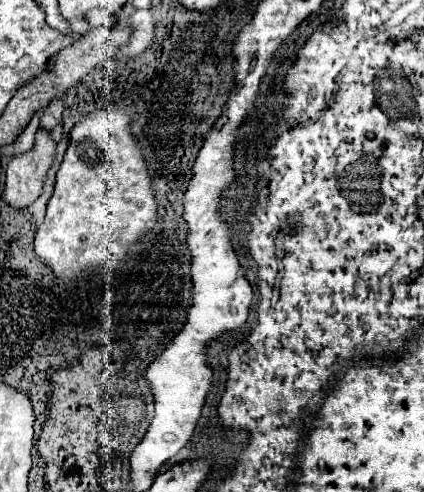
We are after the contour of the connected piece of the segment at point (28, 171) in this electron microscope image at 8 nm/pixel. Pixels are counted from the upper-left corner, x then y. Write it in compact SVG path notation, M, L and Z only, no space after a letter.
M38 130L34 148L10 160L2 200L14 210L30 208L42 196L54 160L56 144L46 132Z

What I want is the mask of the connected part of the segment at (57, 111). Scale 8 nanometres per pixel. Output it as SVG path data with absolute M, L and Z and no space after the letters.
M54 98L50 102L50 106L42 112L38 126L40 126L40 130L50 132L56 124L60 124L60 118L62 118L62 100L60 98Z

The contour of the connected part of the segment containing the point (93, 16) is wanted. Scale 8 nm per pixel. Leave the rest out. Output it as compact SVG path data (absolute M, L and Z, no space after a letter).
M94 10L94 12L90 12L90 14L86 16L86 20L88 20L94 28L98 28L98 26L108 26L108 28L112 28L114 22L116 22L114 16L110 16L110 14L102 12L102 10Z

